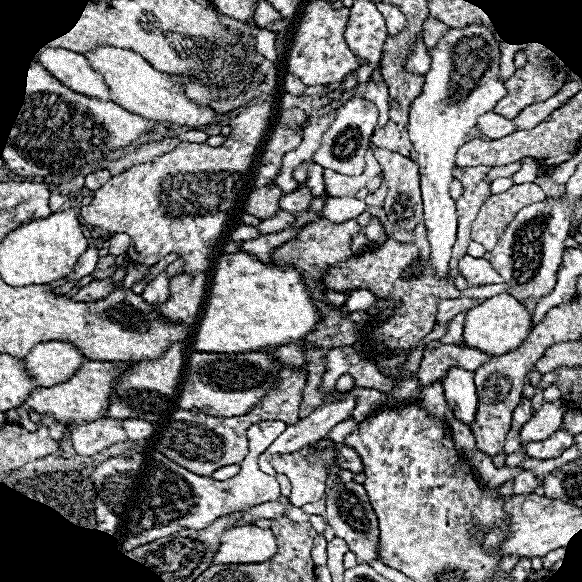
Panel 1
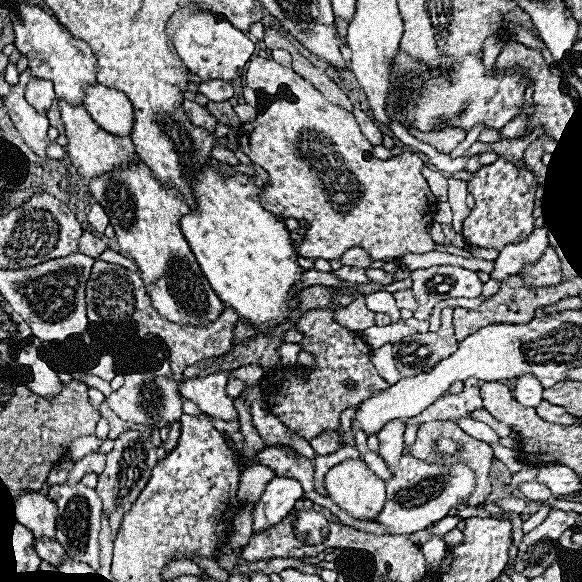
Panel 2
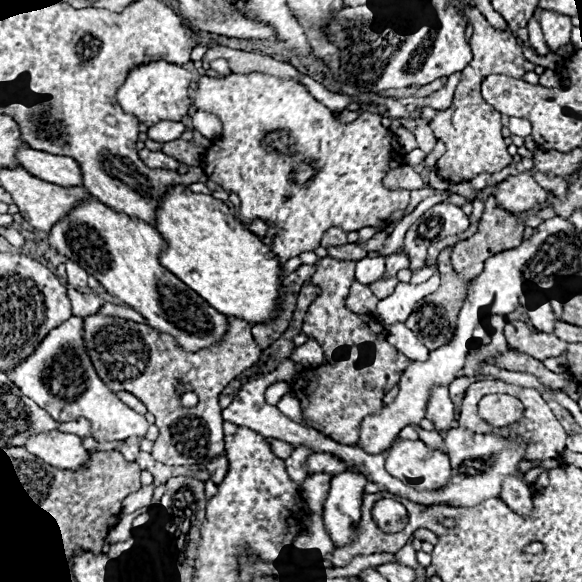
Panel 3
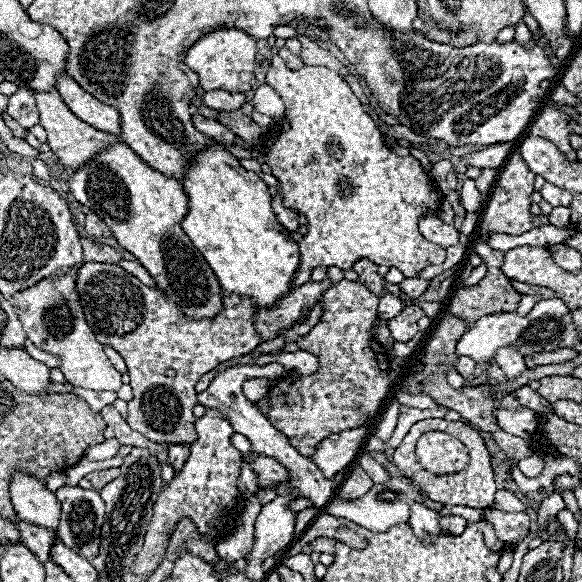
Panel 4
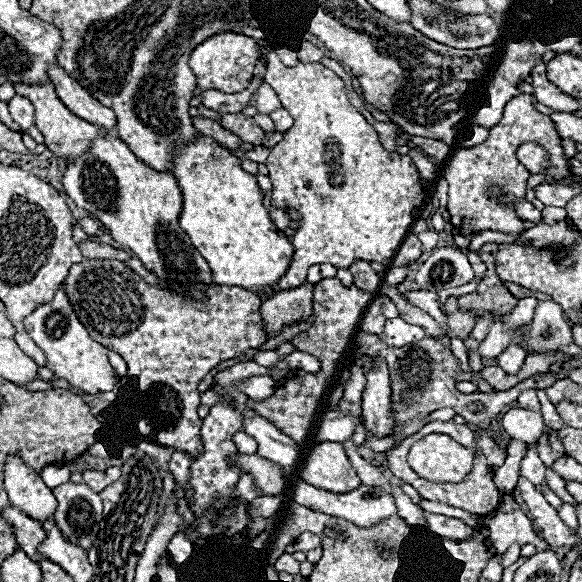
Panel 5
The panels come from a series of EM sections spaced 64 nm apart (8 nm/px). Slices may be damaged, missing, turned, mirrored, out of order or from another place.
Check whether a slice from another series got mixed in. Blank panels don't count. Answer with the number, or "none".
none

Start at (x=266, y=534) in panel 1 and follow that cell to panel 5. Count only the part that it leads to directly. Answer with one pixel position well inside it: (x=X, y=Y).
(x=9, y=362)

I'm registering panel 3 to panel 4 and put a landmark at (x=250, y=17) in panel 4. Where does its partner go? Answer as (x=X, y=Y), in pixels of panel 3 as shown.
(x=170, y=48)

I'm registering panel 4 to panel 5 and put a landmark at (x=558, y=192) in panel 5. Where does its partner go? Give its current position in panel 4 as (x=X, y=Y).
(x=564, y=193)

